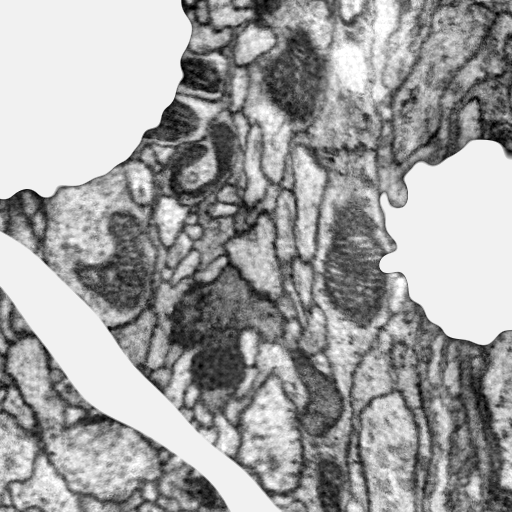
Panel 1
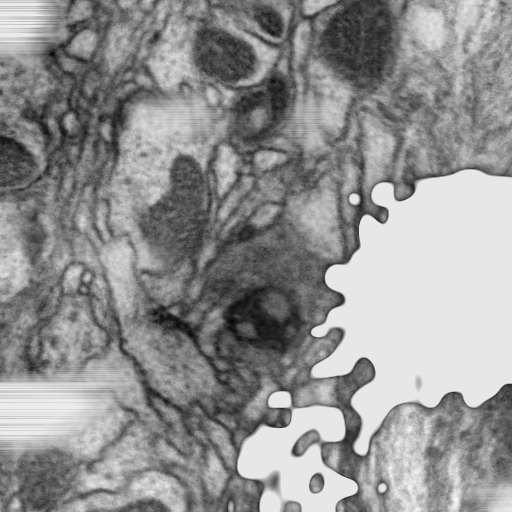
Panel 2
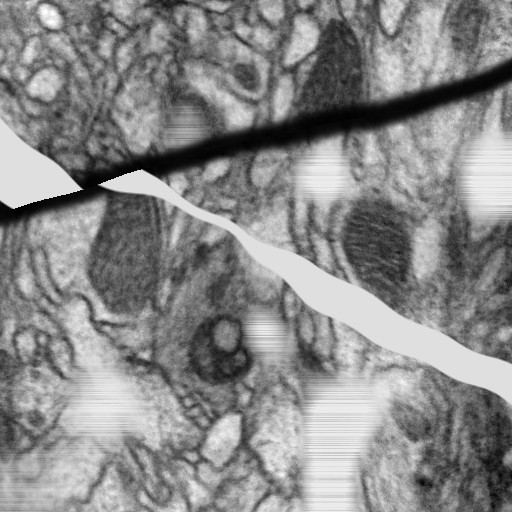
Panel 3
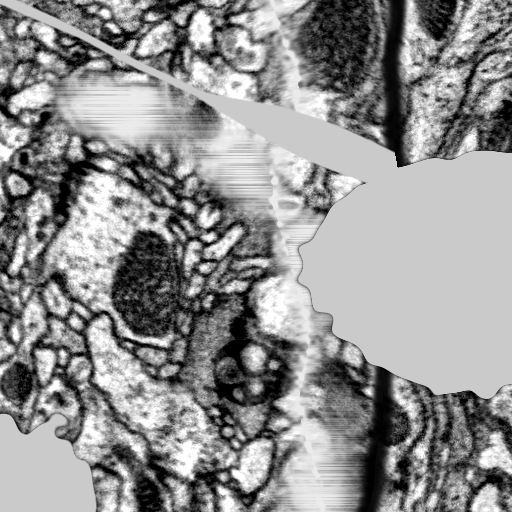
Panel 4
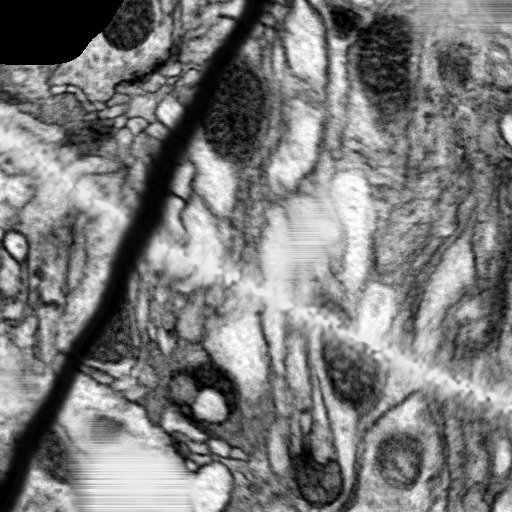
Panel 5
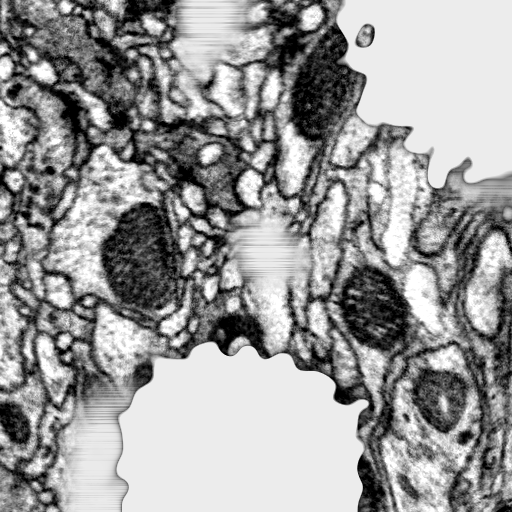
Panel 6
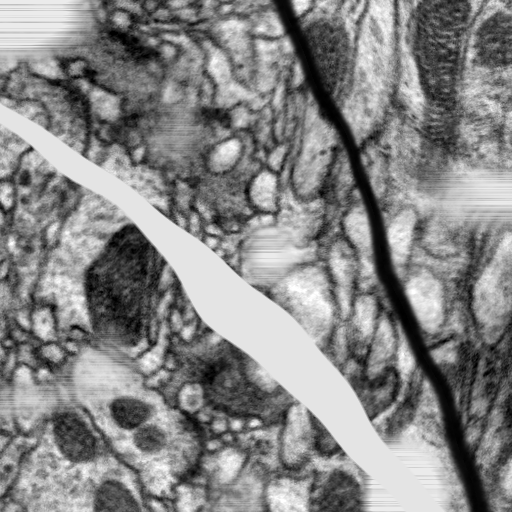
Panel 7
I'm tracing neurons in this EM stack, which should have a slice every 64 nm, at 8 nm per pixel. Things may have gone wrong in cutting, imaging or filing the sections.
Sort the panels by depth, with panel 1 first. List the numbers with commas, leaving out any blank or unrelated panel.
1, 2, 3, 4, 5, 6, 7

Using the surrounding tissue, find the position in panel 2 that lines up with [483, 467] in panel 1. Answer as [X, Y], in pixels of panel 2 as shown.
[499, 430]

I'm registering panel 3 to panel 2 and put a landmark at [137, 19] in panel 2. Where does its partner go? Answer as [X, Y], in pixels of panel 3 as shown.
[97, 65]

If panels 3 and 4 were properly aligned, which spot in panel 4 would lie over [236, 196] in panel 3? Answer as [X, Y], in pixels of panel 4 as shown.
[253, 257]

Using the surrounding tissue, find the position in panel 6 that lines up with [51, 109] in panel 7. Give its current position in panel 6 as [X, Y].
[43, 113]

